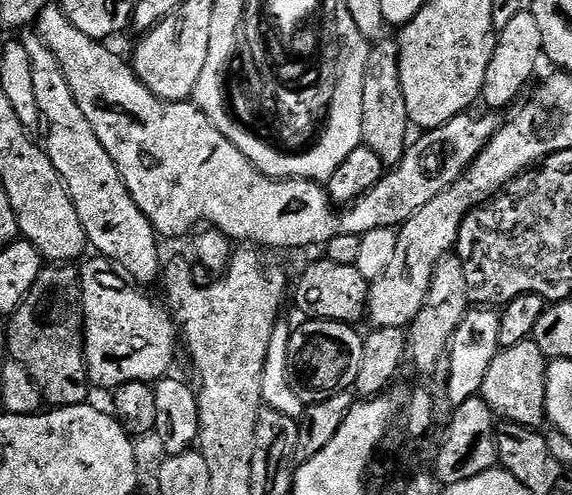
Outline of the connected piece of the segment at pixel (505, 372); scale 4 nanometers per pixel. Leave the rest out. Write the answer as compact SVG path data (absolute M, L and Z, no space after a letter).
M529 339L514 343L514 347L501 349L490 363L490 371L486 371L479 396L505 422L539 430L540 424L543 426L546 421L546 375L549 364L549 358L542 355L536 341Z

